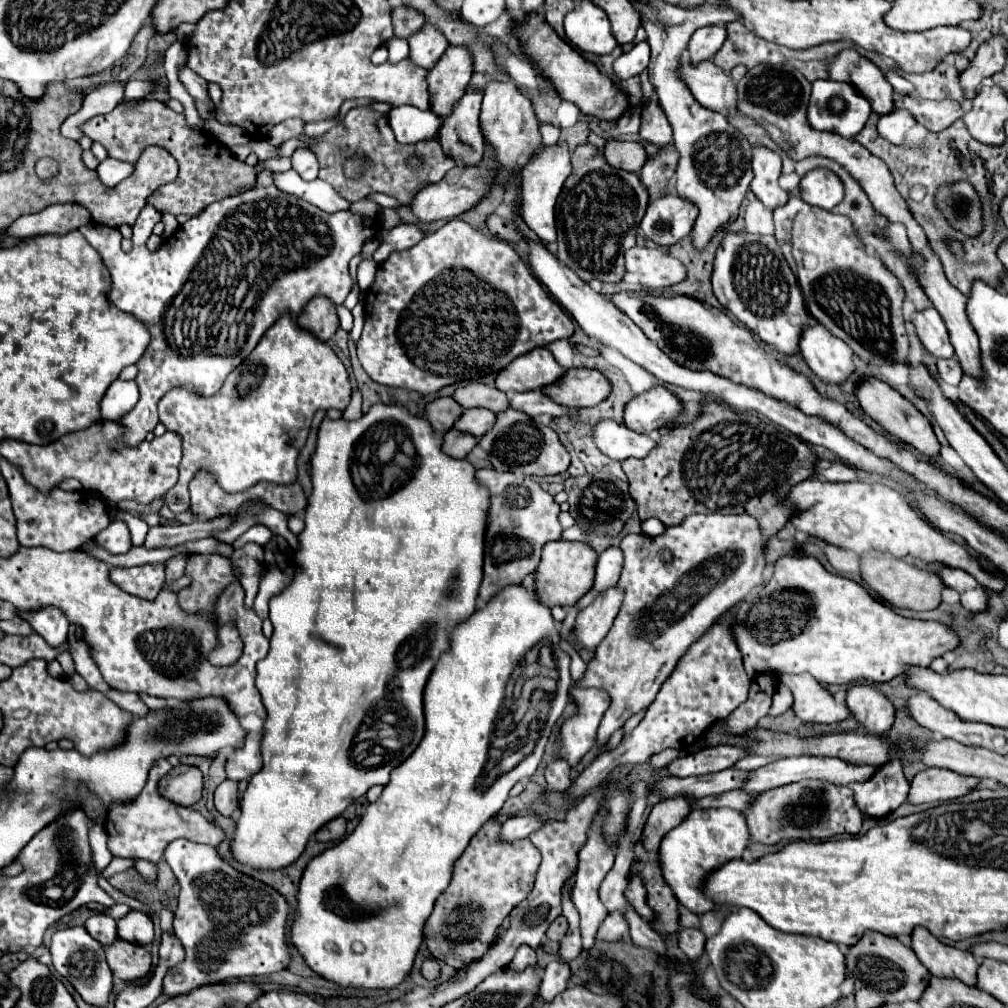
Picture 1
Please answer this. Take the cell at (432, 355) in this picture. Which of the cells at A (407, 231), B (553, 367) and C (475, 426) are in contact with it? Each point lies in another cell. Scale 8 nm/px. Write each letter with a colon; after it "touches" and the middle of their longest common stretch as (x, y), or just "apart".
A: touches (401, 250)
B: touches (520, 356)
C: apart

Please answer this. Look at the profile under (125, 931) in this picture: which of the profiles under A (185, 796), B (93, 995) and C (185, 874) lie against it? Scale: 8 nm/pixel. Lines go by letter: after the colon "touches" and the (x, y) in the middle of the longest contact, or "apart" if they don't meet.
A: apart
B: apart
C: apart

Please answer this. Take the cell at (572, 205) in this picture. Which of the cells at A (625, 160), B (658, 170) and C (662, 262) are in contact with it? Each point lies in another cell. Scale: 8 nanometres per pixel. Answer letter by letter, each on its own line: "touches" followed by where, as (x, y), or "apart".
A: touches (617, 167)
B: touches (641, 180)
C: touches (624, 260)

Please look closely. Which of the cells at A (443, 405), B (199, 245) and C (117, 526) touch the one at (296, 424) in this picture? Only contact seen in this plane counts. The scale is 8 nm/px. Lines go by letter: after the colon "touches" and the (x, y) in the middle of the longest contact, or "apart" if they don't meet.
A: apart
B: touches (227, 375)
C: apart

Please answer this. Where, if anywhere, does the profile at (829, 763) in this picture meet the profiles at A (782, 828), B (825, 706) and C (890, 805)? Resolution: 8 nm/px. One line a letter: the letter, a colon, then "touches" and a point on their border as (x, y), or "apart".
A: touches (805, 779)
B: apart
C: touches (866, 780)

